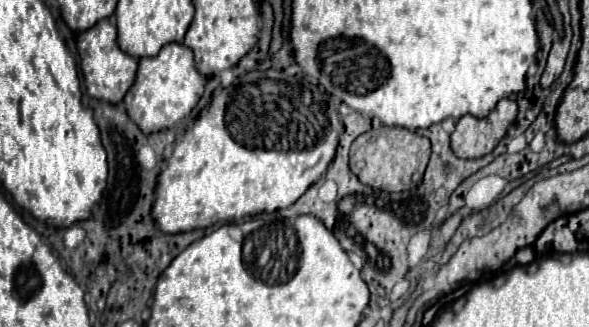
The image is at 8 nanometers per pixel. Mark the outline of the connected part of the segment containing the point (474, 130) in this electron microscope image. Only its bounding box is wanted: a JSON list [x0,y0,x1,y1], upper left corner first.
[451,98,517,158]

